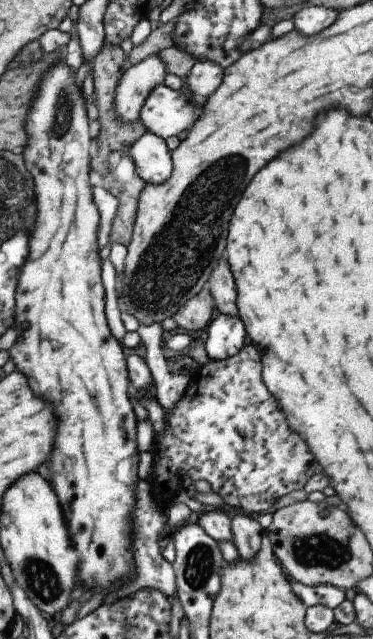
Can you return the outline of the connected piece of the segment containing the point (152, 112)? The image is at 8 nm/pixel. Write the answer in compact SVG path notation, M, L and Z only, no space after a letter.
M161 83L147 95L139 118L147 131L166 139L189 129L203 109L204 101Z

